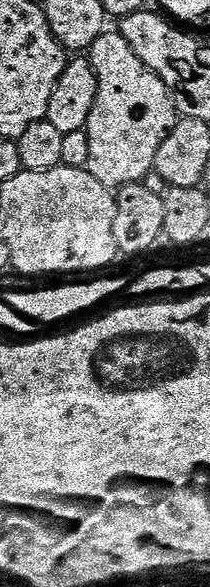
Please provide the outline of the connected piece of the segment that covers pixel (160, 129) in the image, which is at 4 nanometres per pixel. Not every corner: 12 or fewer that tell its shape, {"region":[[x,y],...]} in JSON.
{"region":[[120,31],[87,50],[87,171],[144,181],[177,125],[169,87]]}

